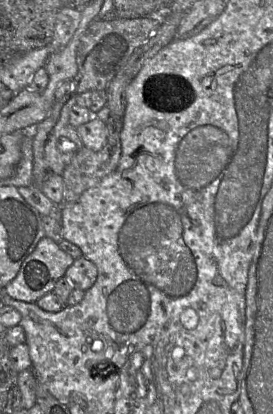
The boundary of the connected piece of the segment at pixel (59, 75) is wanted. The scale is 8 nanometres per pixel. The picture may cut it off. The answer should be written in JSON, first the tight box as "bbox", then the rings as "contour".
{"bbox":[42,36,81,105],"contour":[[[73,36],[71,41],[59,52],[51,54],[44,66],[49,75],[49,83],[42,93],[45,100],[53,105],[56,101],[57,86],[67,80],[73,80],[78,72],[76,56],[81,36]]]}

